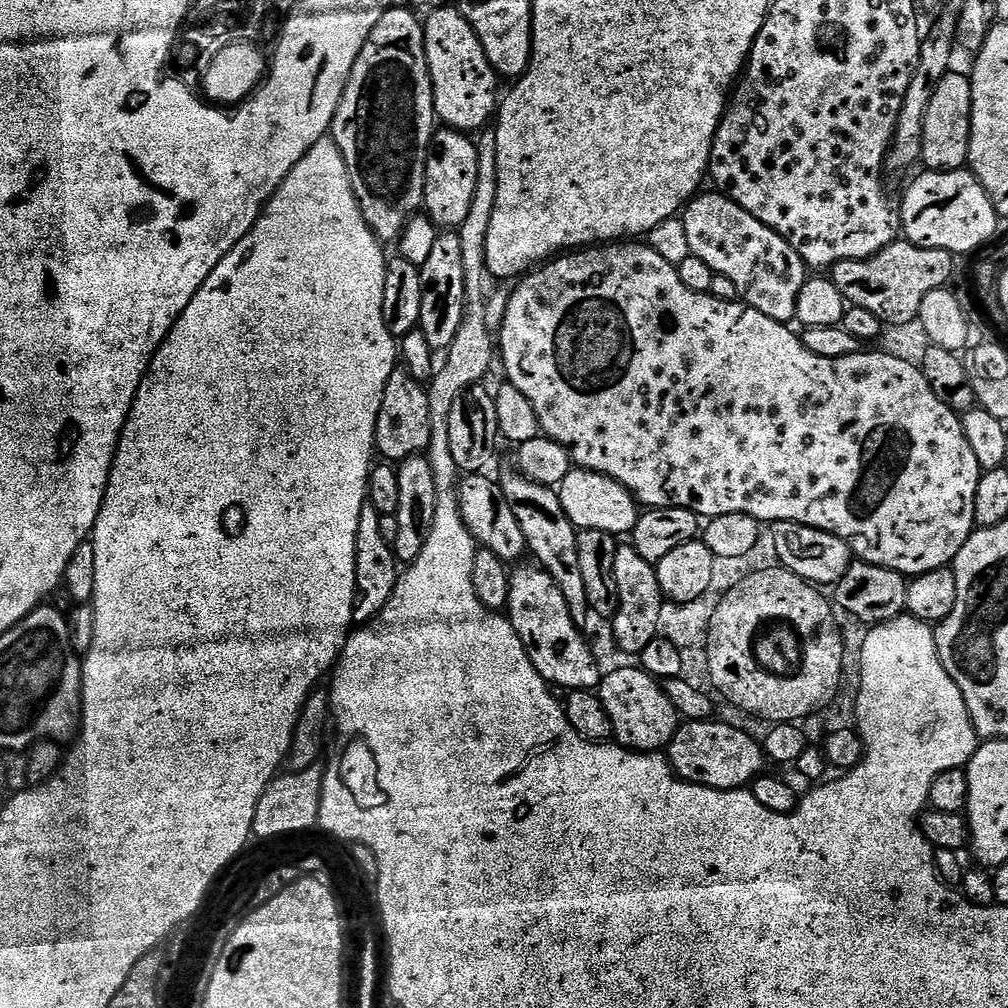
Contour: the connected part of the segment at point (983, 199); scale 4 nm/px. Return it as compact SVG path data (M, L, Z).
M924 170L921 173L921 176L905 190L904 205L901 203L898 208L903 239L923 248L946 250L953 254L972 252L975 248L982 247L995 234L998 217L996 208L992 205L992 200L984 187L980 185L980 181L968 170L954 172Z

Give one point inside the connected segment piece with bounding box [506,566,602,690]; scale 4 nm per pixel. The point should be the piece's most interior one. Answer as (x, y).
(550, 635)

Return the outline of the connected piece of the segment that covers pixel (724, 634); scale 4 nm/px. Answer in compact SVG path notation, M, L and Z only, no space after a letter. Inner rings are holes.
M769 566L758 574L750 574L744 580L740 580L725 594L718 606L718 610L714 614L712 625L708 631L708 677L712 679L713 689L716 692L720 691L721 697L725 701L740 707L750 715L771 721L772 724L791 724L793 722L803 722L816 711L828 708L837 699L836 691L840 688L840 675L844 672L844 640L840 637L839 626L836 625L837 613L834 611L830 600L830 605L828 605L827 598L820 592L823 591L817 585L809 584L807 580L803 580L789 568Z

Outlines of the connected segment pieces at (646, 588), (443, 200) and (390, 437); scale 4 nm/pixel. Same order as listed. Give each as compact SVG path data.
M630 542L619 545L614 554L614 578L618 578L618 610L612 615L610 627L616 644L624 652L629 652L632 658L639 657L646 646L650 646L652 640L657 639L660 627L658 626L658 614L662 614L662 606L666 603L666 597L660 583L655 567L634 550Z
M447 126L441 127L432 133L432 144L428 148L428 157L426 158L426 186L424 187L424 207L429 220L440 230L456 230L462 222L466 222L466 214L470 214L470 202L474 202L474 190L478 186L478 150L476 149L476 141L471 135L458 132L455 128Z
M397 366L386 382L386 394L382 394L382 410L376 423L376 447L385 461L399 462L427 453L430 446L430 398L428 389L408 372L404 366Z

